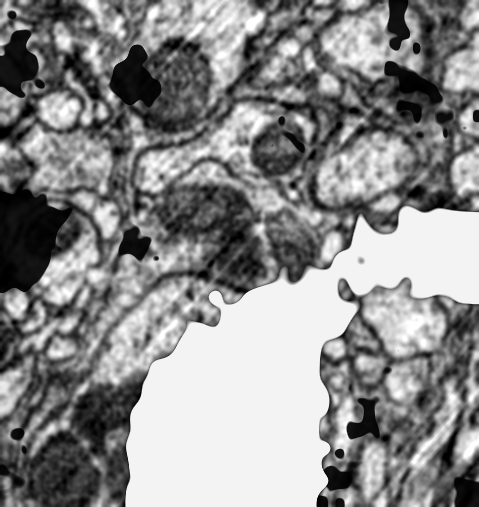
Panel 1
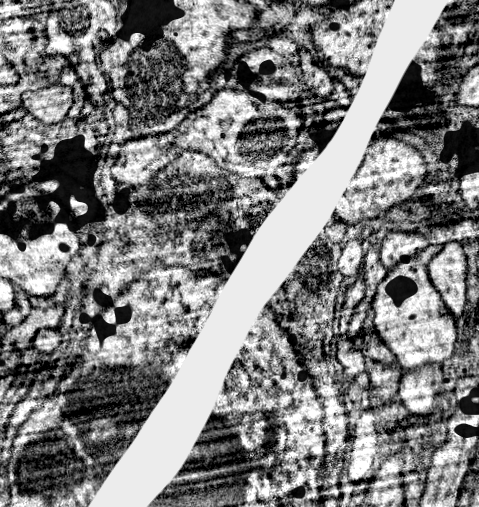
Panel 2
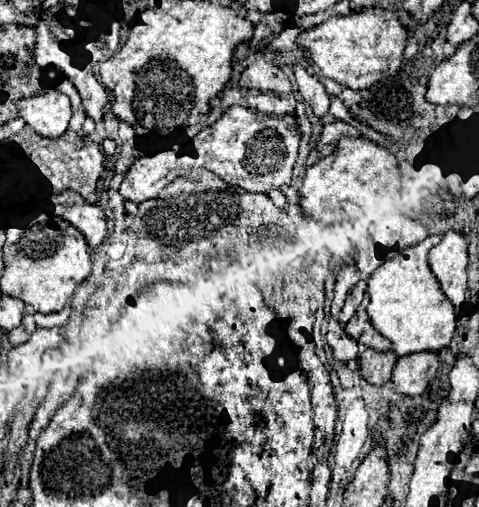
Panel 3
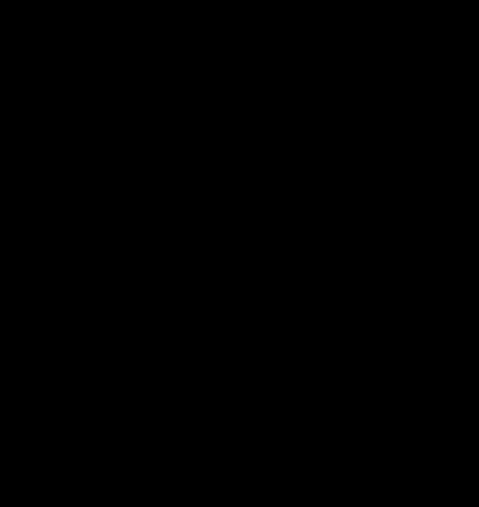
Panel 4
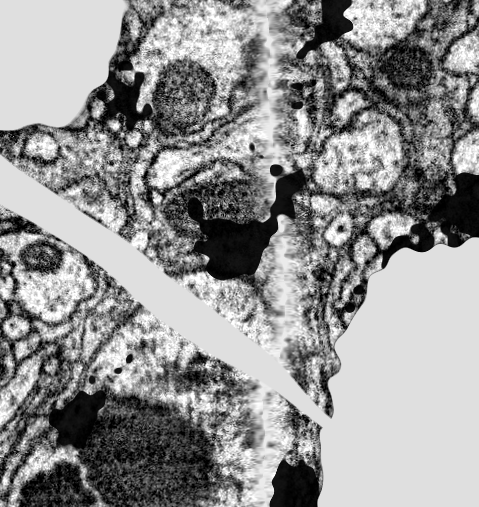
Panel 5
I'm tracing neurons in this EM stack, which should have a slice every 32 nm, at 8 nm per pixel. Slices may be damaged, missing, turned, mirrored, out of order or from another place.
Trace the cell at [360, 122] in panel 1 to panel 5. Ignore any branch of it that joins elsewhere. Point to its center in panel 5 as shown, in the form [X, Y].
[350, 103]

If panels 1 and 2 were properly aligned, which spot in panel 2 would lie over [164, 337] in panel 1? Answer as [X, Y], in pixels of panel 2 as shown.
[151, 329]

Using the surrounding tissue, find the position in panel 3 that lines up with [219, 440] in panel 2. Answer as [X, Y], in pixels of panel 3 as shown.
[205, 420]

